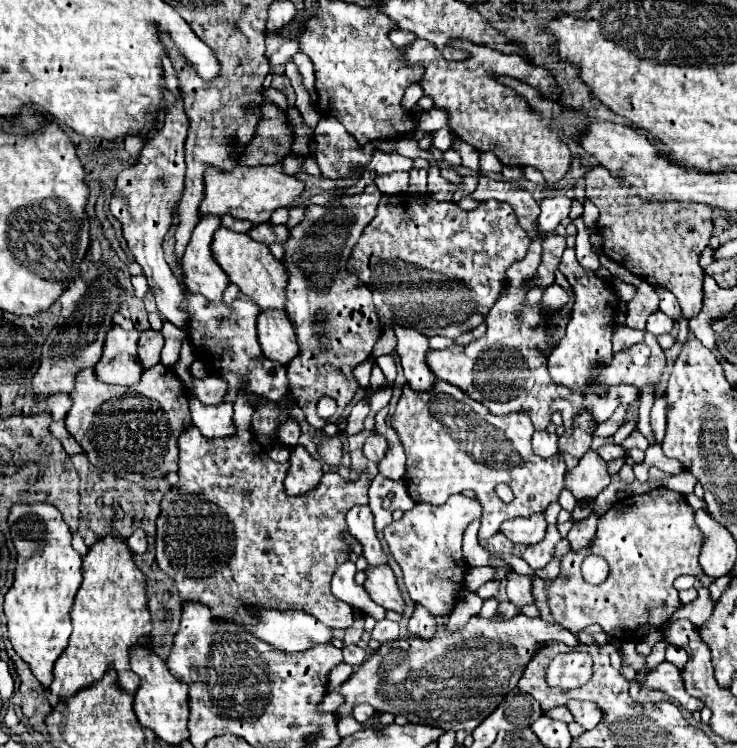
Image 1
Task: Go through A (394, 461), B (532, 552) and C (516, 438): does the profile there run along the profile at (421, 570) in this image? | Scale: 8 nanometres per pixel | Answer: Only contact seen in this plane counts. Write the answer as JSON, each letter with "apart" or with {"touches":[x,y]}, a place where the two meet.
{"A":"apart","B":"apart","C":{"touches":[438,505]}}

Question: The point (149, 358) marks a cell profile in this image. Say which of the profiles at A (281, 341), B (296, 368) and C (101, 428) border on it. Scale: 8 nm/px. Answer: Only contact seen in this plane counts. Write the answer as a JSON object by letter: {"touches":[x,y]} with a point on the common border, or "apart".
{"A":"apart","B":"apart","C":{"touches":[152,367]}}

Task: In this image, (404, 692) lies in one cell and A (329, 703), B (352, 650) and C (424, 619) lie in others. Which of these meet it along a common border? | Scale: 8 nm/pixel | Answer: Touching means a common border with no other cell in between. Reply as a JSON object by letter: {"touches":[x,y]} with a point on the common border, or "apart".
{"A":{"touches":[343,699]},"B":{"touches":[362,663]},"C":{"touches":[430,637]}}

